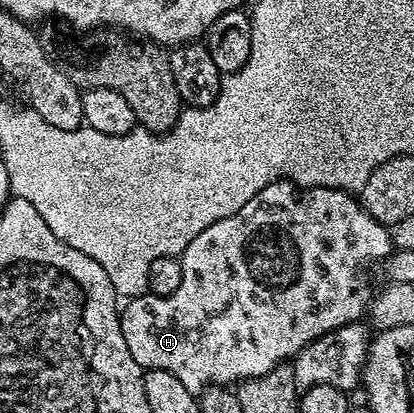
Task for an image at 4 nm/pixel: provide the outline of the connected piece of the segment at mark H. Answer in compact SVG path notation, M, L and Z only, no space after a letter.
M285 180L268 184L260 188L260 192L256 192L256 196L252 196L252 200L248 200L248 204L240 208L240 212L224 220L216 220L212 228L204 228L204 232L200 232L200 236L196 236L196 240L188 244L188 248L180 255L184 268L184 280L180 280L180 288L176 288L172 296L158 298L147 292L138 298L129 299L121 307L122 331L124 341L128 344L128 352L132 352L132 360L136 360L136 364L140 364L143 371L172 372L172 376L176 376L176 380L180 380L180 384L184 384L184 388L188 388L188 392L192 392L195 396L207 390L209 386L229 387L231 384L247 382L250 378L264 376L272 372L272 368L297 358L298 353L317 338L322 338L333 330L339 330L342 326L348 326L351 322L357 322L367 313L372 289L370 290L370 278L366 275L366 269L377 258L385 260L390 257L392 253L390 234L391 231L387 227L372 216L368 216L361 201L351 191L323 186L297 186L295 182Z

